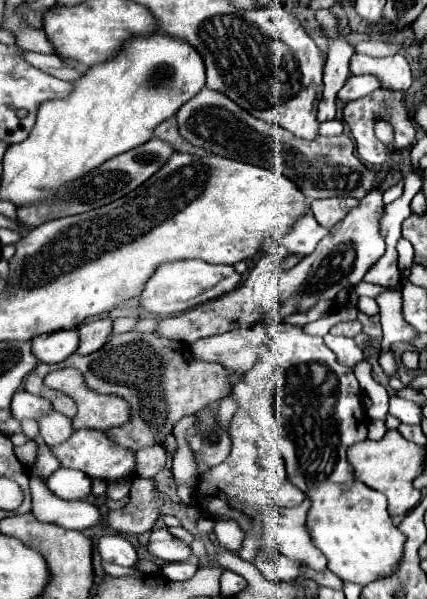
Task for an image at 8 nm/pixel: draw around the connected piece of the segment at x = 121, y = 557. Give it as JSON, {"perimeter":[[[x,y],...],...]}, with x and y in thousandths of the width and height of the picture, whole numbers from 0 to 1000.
{"perimeter":[[[283,891],[237,895],[227,905],[227,918],[241,935],[269,938],[279,945],[316,945],[316,938],[321,938],[316,912]]]}

